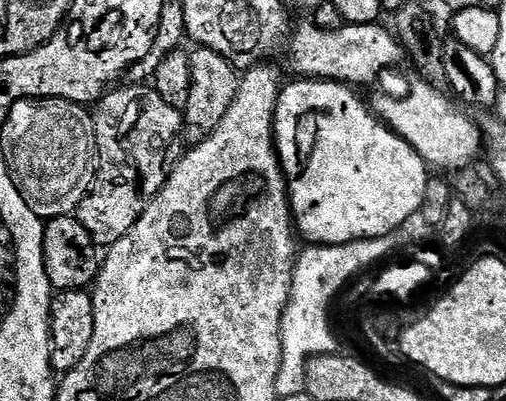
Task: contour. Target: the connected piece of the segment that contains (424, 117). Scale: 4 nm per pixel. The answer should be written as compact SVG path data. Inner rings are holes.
M417 80L415 84L405 97L378 98L375 112L379 120L400 140L406 142L423 159L425 165L437 165L440 169L452 169L451 171L467 169L477 160L475 157L479 155L480 149L482 153L481 130L468 119L467 112L461 111L451 100L448 102L437 86L428 85L421 80Z

